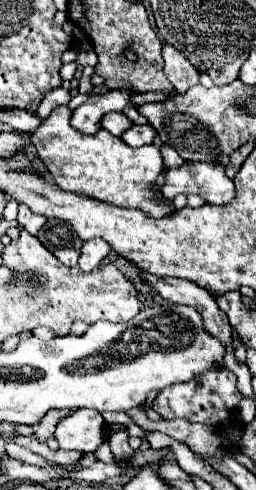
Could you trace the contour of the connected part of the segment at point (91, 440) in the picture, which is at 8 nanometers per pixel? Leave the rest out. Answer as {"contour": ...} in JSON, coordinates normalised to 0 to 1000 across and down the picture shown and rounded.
{"contour":[[[293,837],[277,849],[230,857],[215,898],[238,918],[371,922],[371,914],[418,898],[410,861],[379,837]]]}

